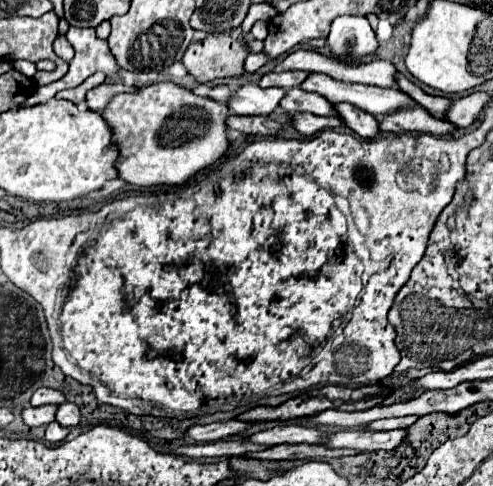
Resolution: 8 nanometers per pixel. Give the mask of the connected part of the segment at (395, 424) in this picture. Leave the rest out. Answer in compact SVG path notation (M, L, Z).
M406 416L406 418L390 418L390 420L376 420L368 428L372 430L392 430L392 428L408 428L416 422L416 416Z

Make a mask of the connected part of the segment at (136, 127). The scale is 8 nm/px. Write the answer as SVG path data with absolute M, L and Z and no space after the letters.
M158 82L134 94L118 94L100 114L120 152L116 162L118 178L140 188L184 184L228 150L226 118L230 110L222 102L200 98L174 82Z

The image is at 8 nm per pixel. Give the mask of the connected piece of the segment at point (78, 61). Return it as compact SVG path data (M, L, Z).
M69 28L65 36L75 50L68 72L62 80L34 90L32 96L24 100L24 106L44 104L50 98L54 98L60 90L80 86L94 72L104 72L108 76L118 74L118 66L114 62L114 56L110 56L110 48L106 46L106 40L98 40L94 28L86 28L86 30Z

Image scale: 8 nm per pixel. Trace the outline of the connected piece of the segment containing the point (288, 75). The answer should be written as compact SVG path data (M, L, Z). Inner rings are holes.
M270 72L270 74L266 74L266 76L260 78L258 86L262 86L262 88L278 86L278 88L290 90L294 86L300 86L306 78L308 78L306 72Z

